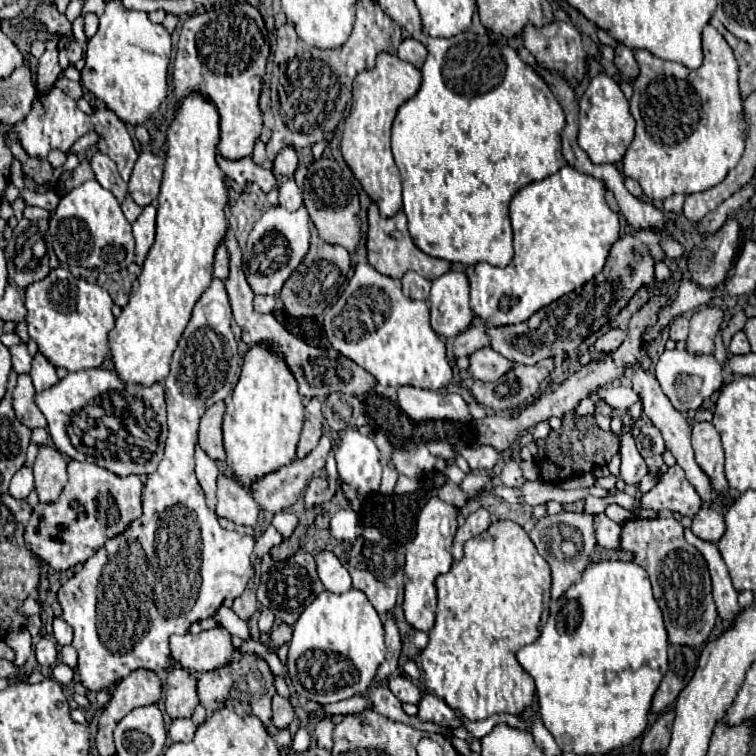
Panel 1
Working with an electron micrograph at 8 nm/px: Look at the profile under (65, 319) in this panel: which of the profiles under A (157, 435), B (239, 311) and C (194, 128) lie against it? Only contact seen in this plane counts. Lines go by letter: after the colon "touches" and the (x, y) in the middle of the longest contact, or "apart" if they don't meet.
A: touches (85, 369)
B: apart
C: touches (108, 336)

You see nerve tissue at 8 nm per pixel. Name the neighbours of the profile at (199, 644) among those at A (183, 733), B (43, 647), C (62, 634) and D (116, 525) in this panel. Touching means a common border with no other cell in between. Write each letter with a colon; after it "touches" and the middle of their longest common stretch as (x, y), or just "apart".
A: apart
B: apart
C: apart
D: apart

